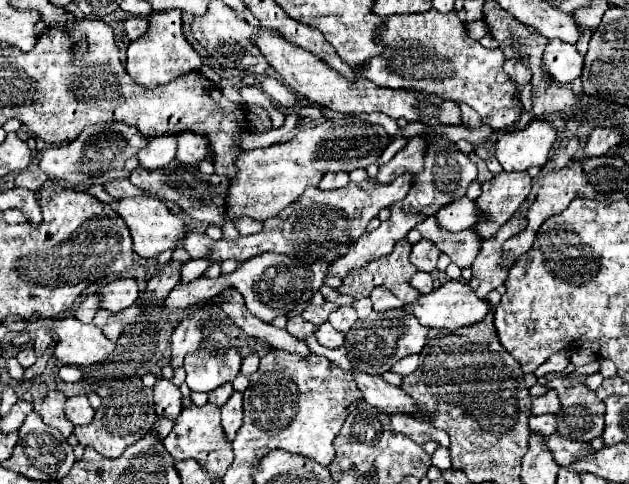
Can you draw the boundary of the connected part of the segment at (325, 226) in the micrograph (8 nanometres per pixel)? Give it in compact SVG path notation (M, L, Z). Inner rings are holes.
M403 174L389 186L383 186L371 178L355 184L349 182L345 188L323 192L319 188L307 188L295 204L283 208L283 212L267 218L263 230L251 236L239 236L237 240L211 240L207 234L189 232L185 236L185 250L191 258L205 258L209 262L225 262L229 258L245 262L263 252L281 252L287 256L307 256L307 260L337 260L347 250L347 244L355 242L367 228L369 220L379 214L379 210L389 208L393 202L403 200L411 188L413 174Z

